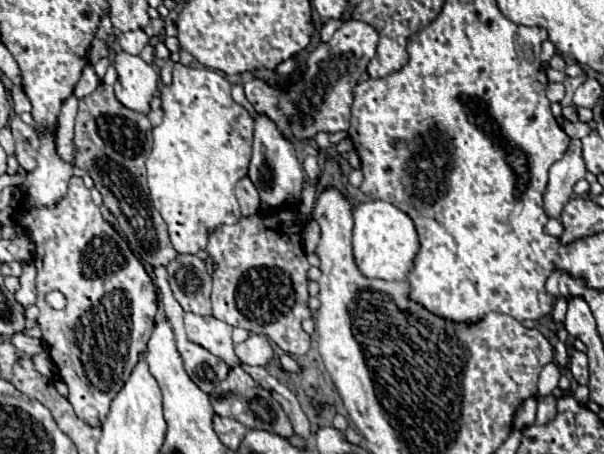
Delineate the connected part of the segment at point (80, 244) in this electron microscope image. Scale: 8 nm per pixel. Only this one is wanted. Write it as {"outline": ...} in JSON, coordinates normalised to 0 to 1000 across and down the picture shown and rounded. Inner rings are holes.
{"outline":[[[129,388],[116,392],[113,423],[93,454],[53,458],[40,449],[36,463],[26,471],[26,485],[46,511],[50,529],[60,537],[60,674],[66,683],[63,718],[70,727],[73,762],[83,789],[89,793],[99,833],[113,850],[113,885],[119,890],[126,916],[142,934],[166,943],[175,925],[185,877],[212,837],[219,811],[228,797],[228,784],[242,771],[242,753],[255,727],[262,648],[252,626],[252,612],[238,595],[235,577],[212,546],[212,533],[189,507],[185,493],[179,493],[169,480],[166,458],[149,436],[149,419]],[[89,634],[99,639],[113,661],[106,683],[86,683],[73,665],[73,648],[79,648]]]}

